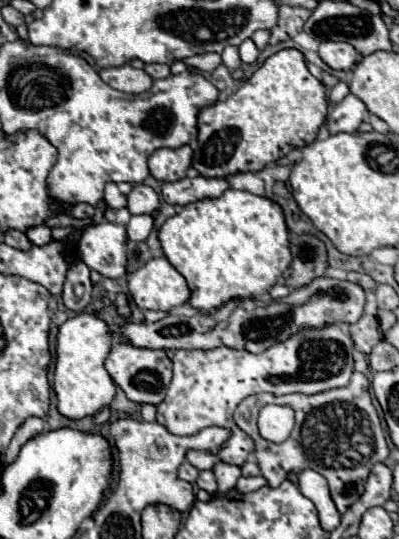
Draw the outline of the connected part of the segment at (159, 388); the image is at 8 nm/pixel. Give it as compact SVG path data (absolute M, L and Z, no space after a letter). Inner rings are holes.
M115 343L107 361L105 369L111 375L111 379L125 391L125 395L139 405L159 405L165 397L165 391L171 381L171 369L173 361L167 357L165 351L153 351L153 349L137 349L135 345Z

